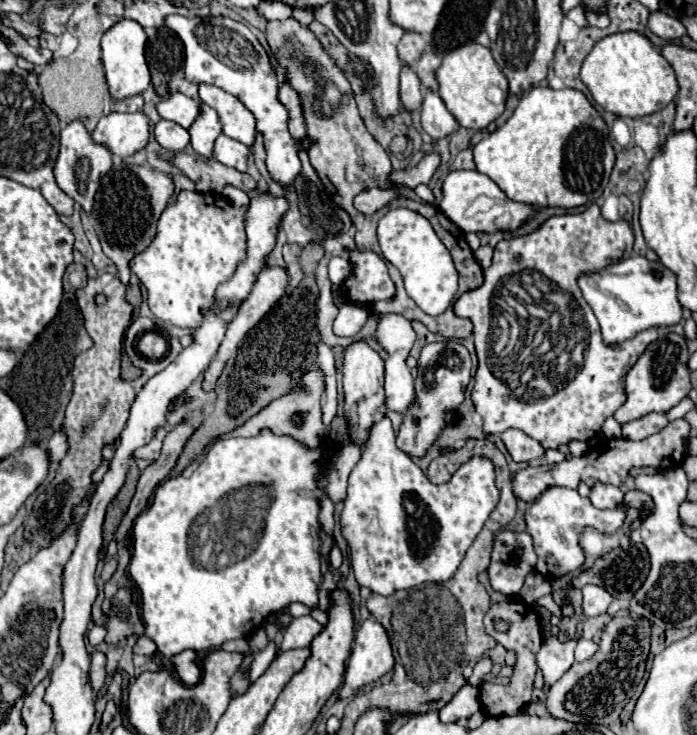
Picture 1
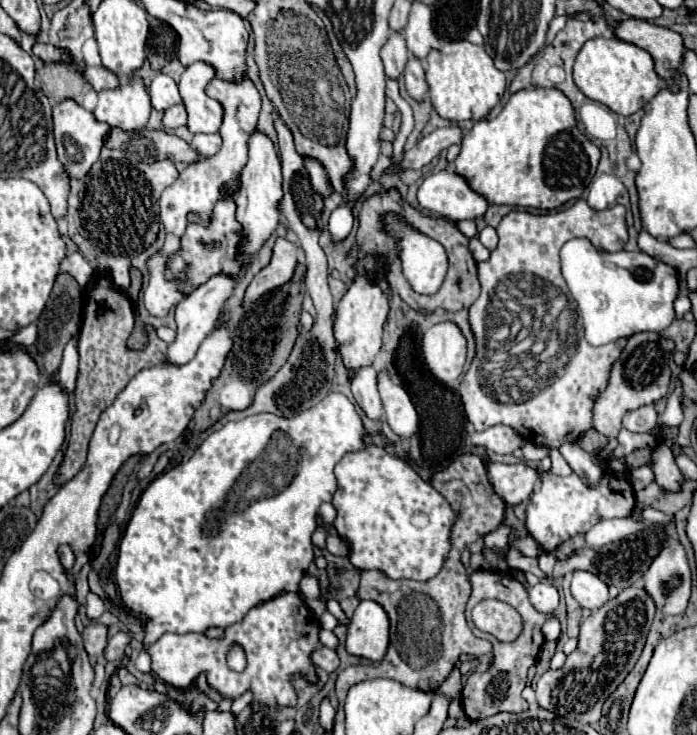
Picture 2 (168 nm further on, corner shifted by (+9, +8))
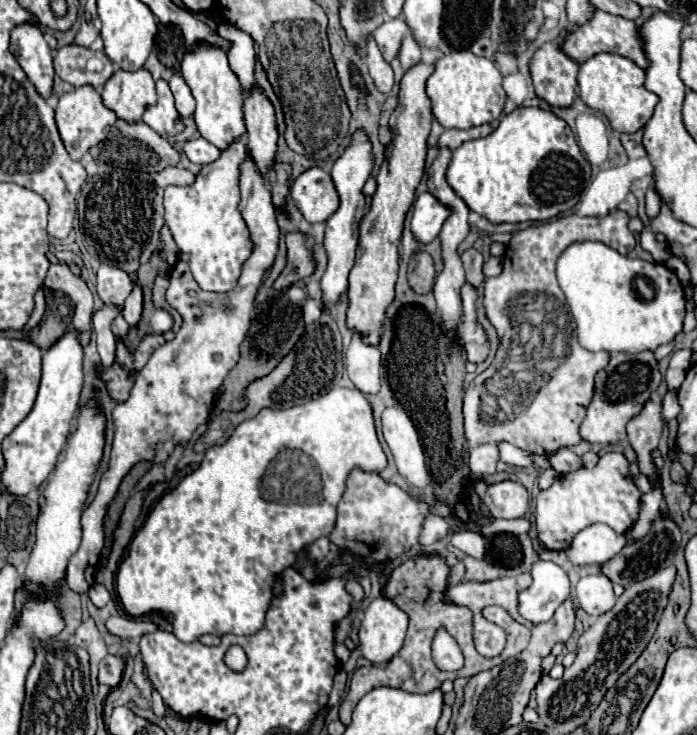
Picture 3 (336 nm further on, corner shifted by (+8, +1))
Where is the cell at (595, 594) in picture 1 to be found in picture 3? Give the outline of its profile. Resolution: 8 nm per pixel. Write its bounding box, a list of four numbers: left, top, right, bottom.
[574,574,616,616]

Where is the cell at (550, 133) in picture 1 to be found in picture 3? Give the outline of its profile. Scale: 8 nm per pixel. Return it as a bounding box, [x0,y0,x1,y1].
[446,106,592,224]

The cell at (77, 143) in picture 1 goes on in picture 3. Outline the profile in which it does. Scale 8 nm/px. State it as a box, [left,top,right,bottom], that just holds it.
[56,86,116,160]

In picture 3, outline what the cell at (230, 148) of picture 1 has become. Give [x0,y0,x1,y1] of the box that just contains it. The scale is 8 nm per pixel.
[184,138,220,166]

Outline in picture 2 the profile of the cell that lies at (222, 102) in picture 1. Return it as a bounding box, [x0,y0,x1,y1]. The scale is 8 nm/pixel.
[159,75,261,237]

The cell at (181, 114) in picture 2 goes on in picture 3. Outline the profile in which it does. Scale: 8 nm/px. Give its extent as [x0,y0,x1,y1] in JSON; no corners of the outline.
[170,74,196,118]

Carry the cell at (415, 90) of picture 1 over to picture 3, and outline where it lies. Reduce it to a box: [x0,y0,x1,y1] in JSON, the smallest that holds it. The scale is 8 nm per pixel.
[374,18,408,64]

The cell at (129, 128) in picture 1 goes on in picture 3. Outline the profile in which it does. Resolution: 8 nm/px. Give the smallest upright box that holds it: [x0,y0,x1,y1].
[102,68,156,124]

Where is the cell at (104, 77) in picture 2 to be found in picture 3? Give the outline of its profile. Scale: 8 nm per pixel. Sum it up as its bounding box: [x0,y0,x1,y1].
[54,44,114,90]

